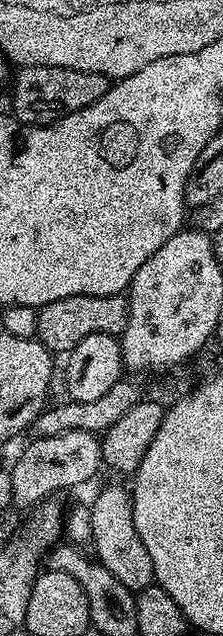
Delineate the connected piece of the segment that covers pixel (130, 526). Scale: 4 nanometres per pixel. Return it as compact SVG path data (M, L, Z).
M108 484L93 500L90 500L92 513L91 551L122 586L126 586L134 594L139 594L143 588L153 587L156 575L154 562L150 562L150 554L146 546L142 546L142 538L138 538L138 530L134 530L134 510L132 509L132 493L120 484Z

